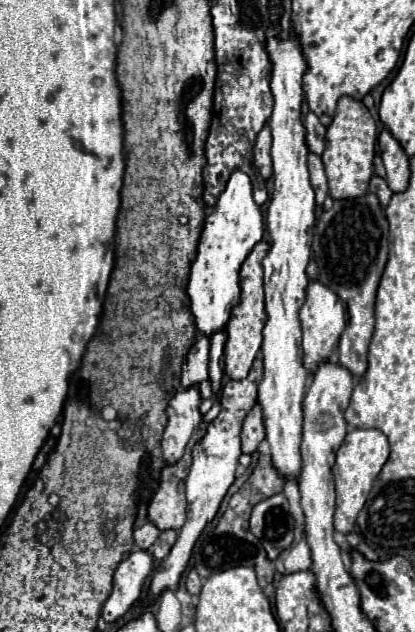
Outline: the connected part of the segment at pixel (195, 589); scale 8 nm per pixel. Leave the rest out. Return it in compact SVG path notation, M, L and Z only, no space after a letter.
M194 569L186 577L186 589L188 589L190 595L198 595L200 589L202 589L202 581L200 581L200 577L198 577L198 573Z

